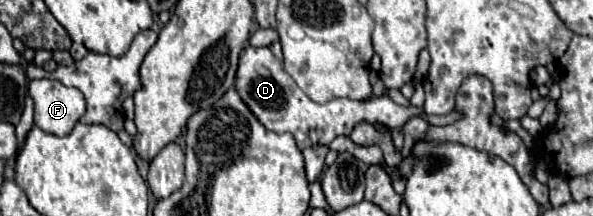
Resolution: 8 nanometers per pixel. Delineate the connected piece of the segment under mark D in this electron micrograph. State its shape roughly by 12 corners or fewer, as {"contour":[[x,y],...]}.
{"contour":[[245,47],[235,89],[299,149],[359,123],[403,127],[423,107],[387,95],[313,103],[269,47]]}

